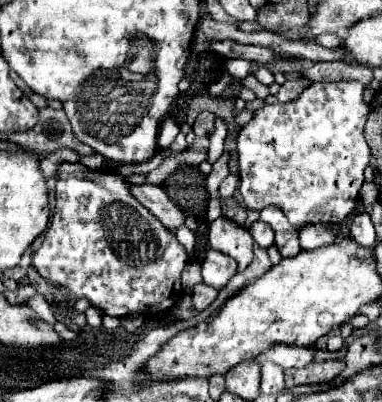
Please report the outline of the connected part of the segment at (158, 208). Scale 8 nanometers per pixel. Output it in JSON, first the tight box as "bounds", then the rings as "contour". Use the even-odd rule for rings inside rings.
{"bounds":[129,183,185,229],"contour":[[[143,183],[143,185],[131,185],[129,189],[141,205],[145,205],[167,229],[179,229],[185,223],[185,215],[181,209],[165,195],[165,191],[157,185]]]}

